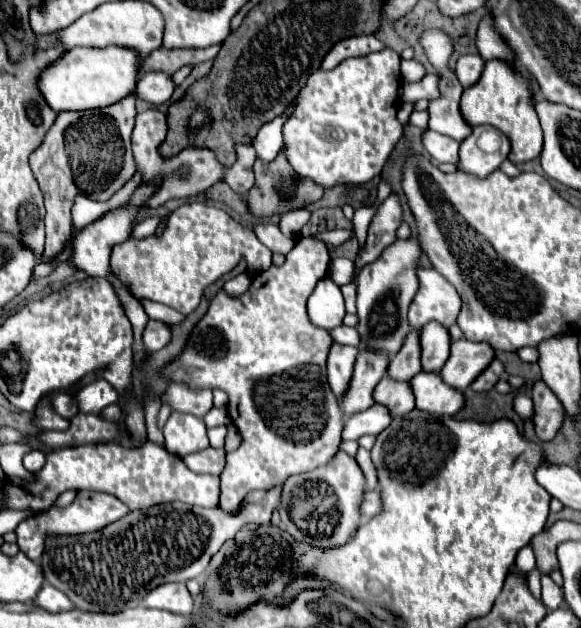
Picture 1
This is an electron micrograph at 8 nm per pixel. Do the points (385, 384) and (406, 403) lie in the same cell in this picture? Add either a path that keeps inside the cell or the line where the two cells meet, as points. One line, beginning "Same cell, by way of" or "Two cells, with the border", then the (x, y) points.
Same cell, by way of (397, 394)

